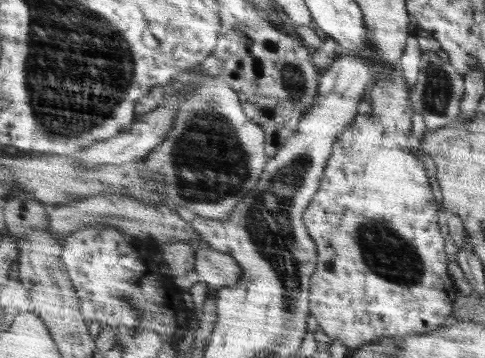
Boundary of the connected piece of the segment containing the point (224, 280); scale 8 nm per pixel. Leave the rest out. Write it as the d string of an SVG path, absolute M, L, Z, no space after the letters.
M202 241L195 253L194 270L199 281L216 290L237 284L243 277L243 269L234 257L205 247Z

